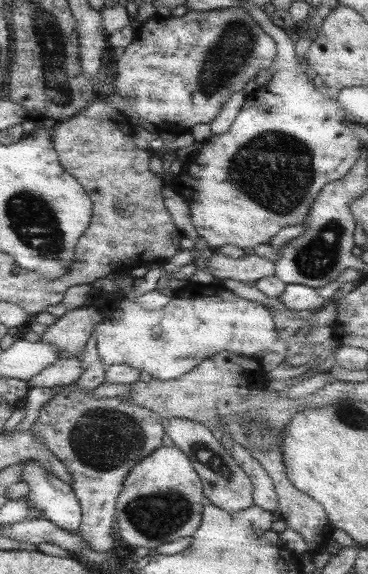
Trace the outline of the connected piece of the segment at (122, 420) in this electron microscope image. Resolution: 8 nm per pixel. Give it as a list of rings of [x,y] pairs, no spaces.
[[[75,382],[64,386],[68,387],[68,390],[55,395],[42,406],[32,431],[53,455],[64,463],[71,475],[72,489],[81,505],[81,522],[77,531],[90,549],[104,555],[115,545],[113,536],[116,525],[115,505],[125,478],[139,461],[162,446],[162,438],[165,435],[164,424],[157,413],[134,405],[128,399],[120,397],[96,399],[91,391],[80,389]]]

